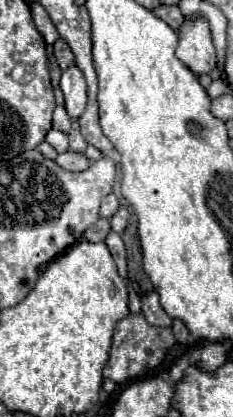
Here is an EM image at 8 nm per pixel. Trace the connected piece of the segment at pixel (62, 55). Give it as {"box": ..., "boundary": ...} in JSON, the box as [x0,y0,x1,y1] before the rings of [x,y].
{"box":[53,38,73,70],"boundary":[[[61,38],[53,44],[53,48],[55,48],[55,58],[57,58],[61,70],[67,70],[69,66],[73,66],[73,52],[69,50],[69,46]]]}

